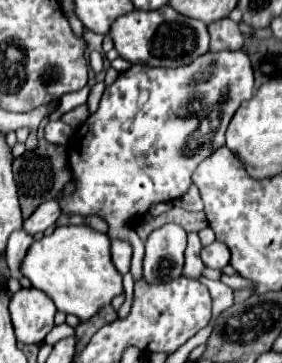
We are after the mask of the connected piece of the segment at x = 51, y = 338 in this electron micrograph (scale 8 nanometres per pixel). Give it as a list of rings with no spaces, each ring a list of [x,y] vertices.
[[[66,323],[56,325],[56,327],[48,333],[46,343],[48,343],[48,345],[54,345],[54,343],[58,343],[60,339],[64,339],[64,337],[68,337],[68,335],[74,335],[74,329],[72,329],[72,327],[68,327]]]

